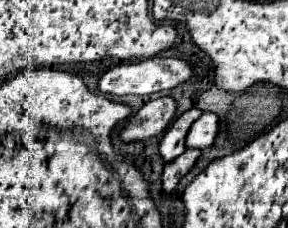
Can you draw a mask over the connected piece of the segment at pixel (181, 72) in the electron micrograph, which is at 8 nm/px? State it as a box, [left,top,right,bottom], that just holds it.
[98,57,194,95]

